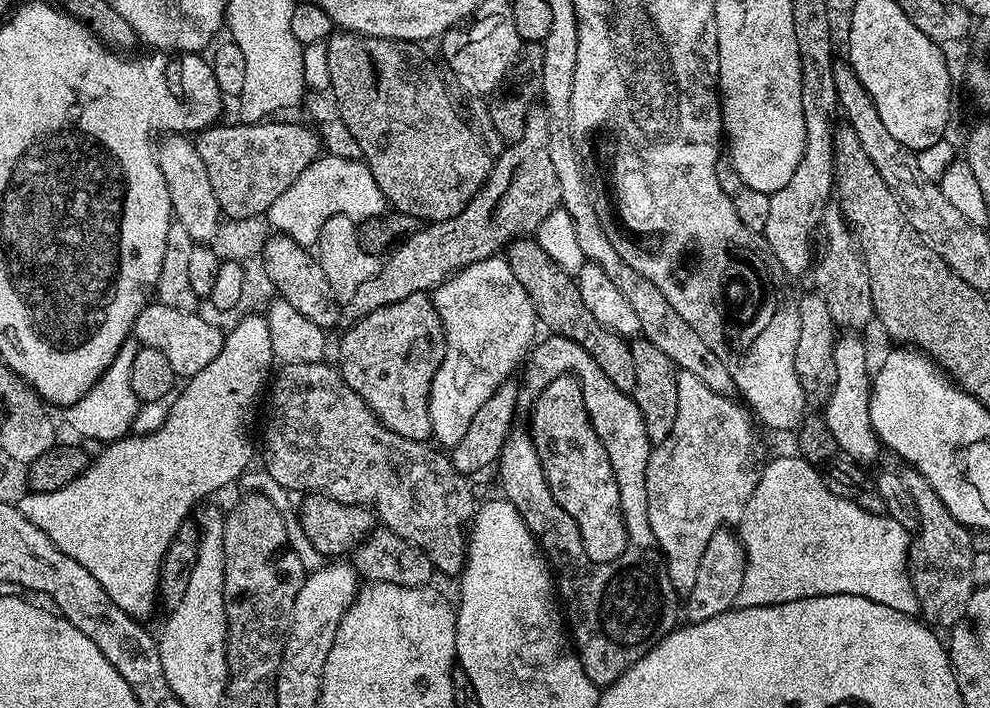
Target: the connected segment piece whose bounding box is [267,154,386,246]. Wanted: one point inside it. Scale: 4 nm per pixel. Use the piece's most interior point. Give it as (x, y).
(332, 185)

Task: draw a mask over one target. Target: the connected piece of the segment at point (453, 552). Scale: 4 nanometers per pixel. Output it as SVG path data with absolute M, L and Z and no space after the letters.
M328 362L319 364L285 364L275 373L271 381L272 393L268 396L268 425L264 428L264 468L268 476L280 488L289 488L292 492L299 494L323 494L333 496L339 504L358 504L361 508L371 508L378 517L379 523L390 529L398 538L406 538L418 550L430 558L433 569L437 573L445 572L452 578L459 577L464 570L464 558L466 555L466 525L474 515L474 503L472 504L472 488L469 481L458 470L454 470L451 459L443 451L437 450L431 443L423 440L411 440L408 437L399 436L394 430L379 420L372 412L370 406L347 385L347 382L340 377L339 367L328 365Z

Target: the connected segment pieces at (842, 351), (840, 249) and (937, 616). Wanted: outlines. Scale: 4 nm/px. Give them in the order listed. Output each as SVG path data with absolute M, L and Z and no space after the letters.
M840 334L835 337L834 366L836 377L834 386L822 404L822 415L830 434L834 434L837 449L851 460L865 462L882 452L880 440L870 422L868 409L868 389L870 387L870 368L868 372L868 348L856 334Z
M828 206L822 212L822 232L824 228L824 245L818 248L810 277L815 291L830 309L830 318L844 330L860 330L868 323L873 323L872 295L870 294L870 274L864 265L856 240L852 237L848 223L844 221L839 207Z
M904 466L899 469L899 473L902 482L906 482L906 490L914 494L916 517L920 523L918 531L911 537L908 545L908 577L920 603L919 615L929 625L948 630L964 617L964 611L974 591L973 533L957 522L950 510L946 510L942 498L934 494L934 486L926 482L926 478L917 468Z

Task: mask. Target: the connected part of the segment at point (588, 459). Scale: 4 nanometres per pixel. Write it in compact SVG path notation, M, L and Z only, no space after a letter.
M565 374L554 378L550 386L542 390L539 398L530 409L532 415L532 428L530 435L532 445L536 448L536 453L540 459L540 464L544 468L544 477L548 480L548 488L555 498L556 504L574 518L578 526L580 536L584 540L584 552L590 562L595 564L614 564L623 554L628 546L628 530L624 525L621 516L618 482L614 470L610 466L610 458L598 438L598 434L592 429L592 424L588 420L588 411L583 404L580 381L571 374Z

